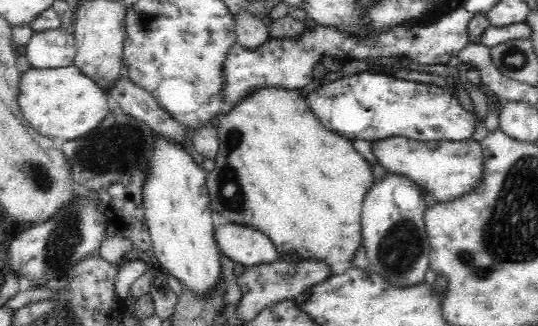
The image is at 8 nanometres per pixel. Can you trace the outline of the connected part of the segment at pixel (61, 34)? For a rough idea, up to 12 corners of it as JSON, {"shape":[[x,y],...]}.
{"shape":[[70,30],[34,32],[25,48],[32,68],[74,65]]}

